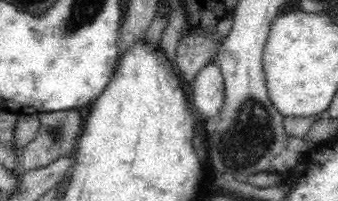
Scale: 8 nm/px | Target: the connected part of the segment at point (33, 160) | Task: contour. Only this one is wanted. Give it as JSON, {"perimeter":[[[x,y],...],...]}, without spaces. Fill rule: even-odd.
{"perimeter":[[[80,107],[70,108],[70,110],[42,112],[38,113],[38,117],[40,117],[40,126],[36,136],[18,152],[20,159],[17,171],[19,174],[42,168],[42,166],[52,164],[56,159],[73,154],[83,130]]]}

